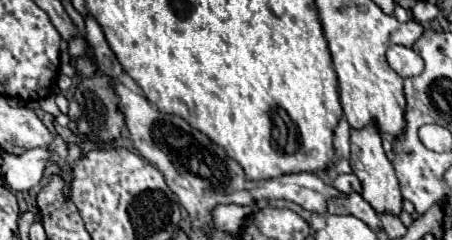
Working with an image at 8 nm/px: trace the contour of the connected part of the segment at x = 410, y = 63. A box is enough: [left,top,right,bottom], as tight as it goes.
[387,45,423,77]

